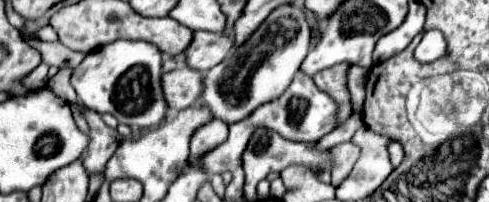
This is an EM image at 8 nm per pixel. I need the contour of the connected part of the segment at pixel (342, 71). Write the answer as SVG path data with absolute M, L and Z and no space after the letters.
M338 63L334 67L322 69L312 75L314 83L322 87L324 93L332 95L338 105L338 125L342 125L352 115L352 105L348 97L348 63Z

